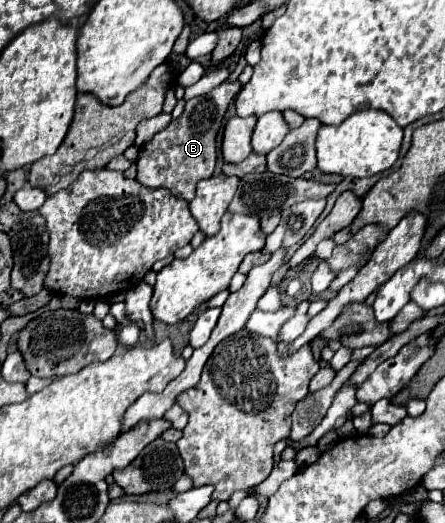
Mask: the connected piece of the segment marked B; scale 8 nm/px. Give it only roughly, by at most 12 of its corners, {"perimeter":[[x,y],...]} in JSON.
{"perimeter":[[241,91],[185,103],[139,151],[137,181],[191,201],[215,171],[215,139]]}

